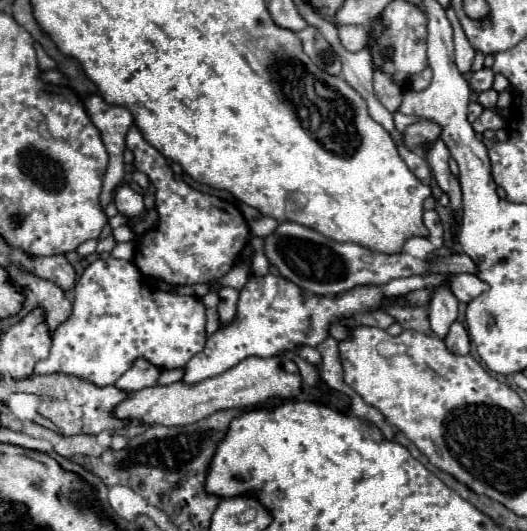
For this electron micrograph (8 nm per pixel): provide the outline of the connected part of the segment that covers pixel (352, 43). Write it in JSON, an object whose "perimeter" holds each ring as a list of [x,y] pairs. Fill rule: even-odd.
{"perimeter":[[[343,24],[337,26],[339,30],[339,40],[341,44],[349,50],[349,52],[357,52],[361,48],[367,46],[369,42],[369,32],[363,26],[355,26],[355,24]]]}

